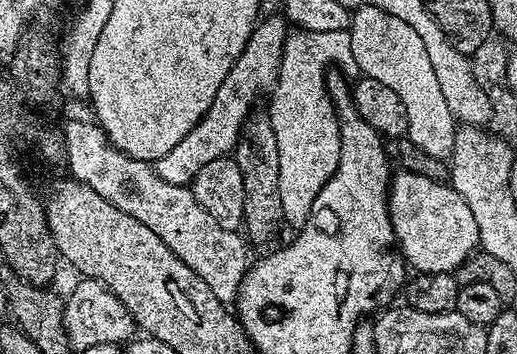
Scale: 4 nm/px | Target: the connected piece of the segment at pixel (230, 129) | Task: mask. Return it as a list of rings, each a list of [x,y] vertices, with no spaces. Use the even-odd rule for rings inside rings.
[[[263,17],[255,26],[244,52],[232,64],[228,76],[224,76],[224,84],[214,97],[214,103],[208,108],[208,112],[194,127],[164,156],[160,156],[153,163],[154,171],[160,176],[160,180],[175,182],[177,186],[189,187],[194,181],[196,172],[204,168],[204,164],[212,164],[212,160],[233,155],[234,146],[238,143],[238,137],[242,134],[242,126],[252,113],[254,101],[258,98],[258,89],[261,86],[273,87],[280,72],[281,53],[284,52],[284,44],[288,35],[288,22],[285,17]]]

